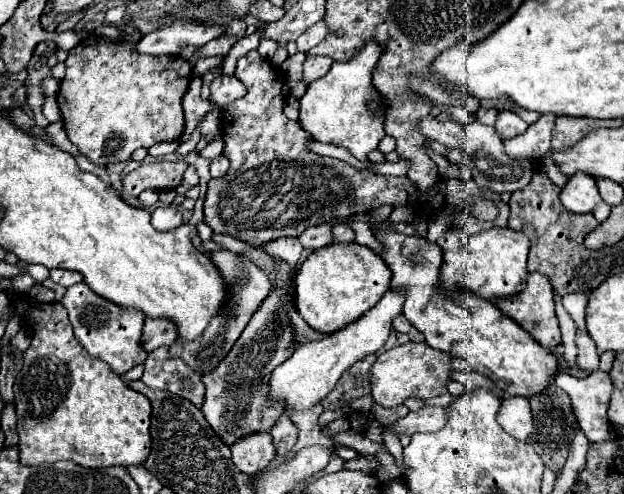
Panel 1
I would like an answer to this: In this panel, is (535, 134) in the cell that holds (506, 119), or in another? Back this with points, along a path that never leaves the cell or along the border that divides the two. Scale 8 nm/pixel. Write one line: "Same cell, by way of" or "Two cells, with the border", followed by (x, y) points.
Two cells, with the border (502, 140), (511, 139), (515, 136), (519, 136), (519, 134), (524, 134), (525, 130), (527, 130), (528, 128), (528, 125)

